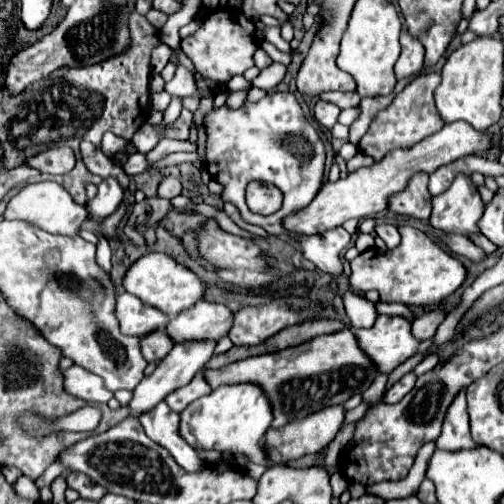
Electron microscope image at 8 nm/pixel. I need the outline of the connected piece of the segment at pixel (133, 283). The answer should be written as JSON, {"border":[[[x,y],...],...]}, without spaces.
{"border":[[[147,253],[139,257],[125,273],[123,287],[127,293],[139,297],[145,305],[151,305],[165,313],[167,317],[175,317],[175,313],[181,313],[183,309],[189,309],[195,305],[195,301],[203,299],[205,285],[199,281],[199,277],[191,269],[183,269],[175,259],[171,259],[165,253]]]}

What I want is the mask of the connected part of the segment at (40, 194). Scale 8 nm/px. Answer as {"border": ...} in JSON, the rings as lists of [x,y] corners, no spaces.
{"border":[[[41,181],[23,187],[9,203],[3,213],[5,219],[23,219],[47,229],[49,233],[63,233],[63,235],[77,235],[79,225],[87,219],[87,211],[83,205],[75,203],[73,197],[55,181]]]}

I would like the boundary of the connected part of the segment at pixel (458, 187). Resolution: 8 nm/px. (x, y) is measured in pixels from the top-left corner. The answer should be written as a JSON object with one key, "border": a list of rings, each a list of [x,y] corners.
{"border":[[[457,173],[451,187],[431,199],[431,225],[447,233],[479,233],[477,221],[483,215],[483,199],[471,177]]]}

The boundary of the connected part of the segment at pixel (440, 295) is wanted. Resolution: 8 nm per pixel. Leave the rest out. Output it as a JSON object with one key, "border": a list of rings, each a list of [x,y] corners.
{"border":[[[399,227],[401,233],[401,245],[395,249],[381,251],[377,247],[371,247],[357,255],[351,261],[351,289],[355,291],[369,291],[377,289],[381,293],[383,303],[405,303],[405,305],[417,305],[427,307],[441,303],[445,297],[455,293],[467,279],[465,265],[443,251],[437,243],[433,243],[423,231],[413,227]]]}

